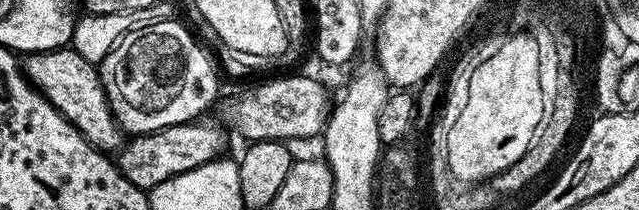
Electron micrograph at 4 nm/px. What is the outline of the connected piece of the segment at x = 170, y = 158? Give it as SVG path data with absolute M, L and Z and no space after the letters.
M206 120L185 121L183 125L131 136L116 153L116 164L124 179L149 191L176 175L184 175L196 167L207 165L209 161L219 160L225 154L222 152L226 149L228 133L217 120Z

